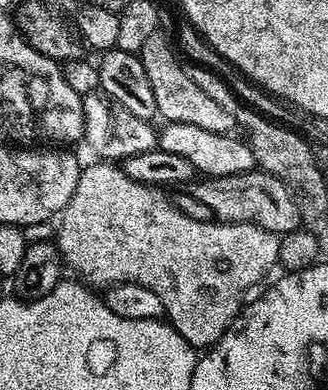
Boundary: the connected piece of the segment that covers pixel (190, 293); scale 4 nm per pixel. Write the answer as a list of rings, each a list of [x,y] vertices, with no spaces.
[[[94,164],[98,165],[90,165],[87,169],[85,166],[85,168],[79,172],[76,191],[72,191],[72,199],[63,207],[60,220],[56,225],[56,244],[58,250],[62,253],[65,268],[69,270],[69,272],[71,269],[71,271],[74,272],[71,274],[73,274],[75,278],[81,279],[90,287],[99,287],[98,285],[111,287],[120,284],[139,284],[140,287],[146,287],[161,300],[165,309],[165,316],[172,322],[174,330],[177,331],[189,345],[195,347],[209,347],[214,345],[226,334],[227,327],[234,322],[235,317],[242,312],[244,308],[242,296],[244,296],[270,268],[275,268],[278,258],[274,255],[274,245],[270,245],[270,241],[242,241],[242,226],[244,223],[236,223],[238,229],[218,229],[221,221],[217,219],[197,221],[194,217],[185,217],[176,206],[169,205],[169,203],[166,202],[166,197],[162,194],[165,192],[128,179],[128,175],[124,175],[124,171],[117,164]]]

